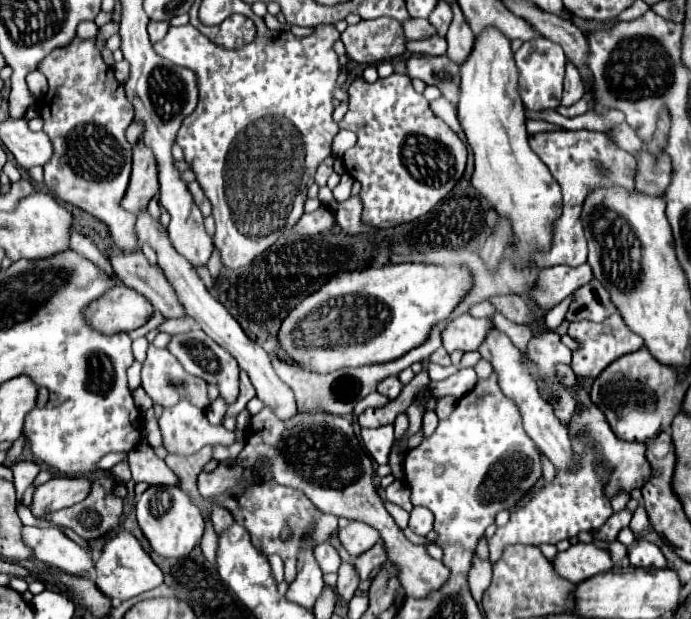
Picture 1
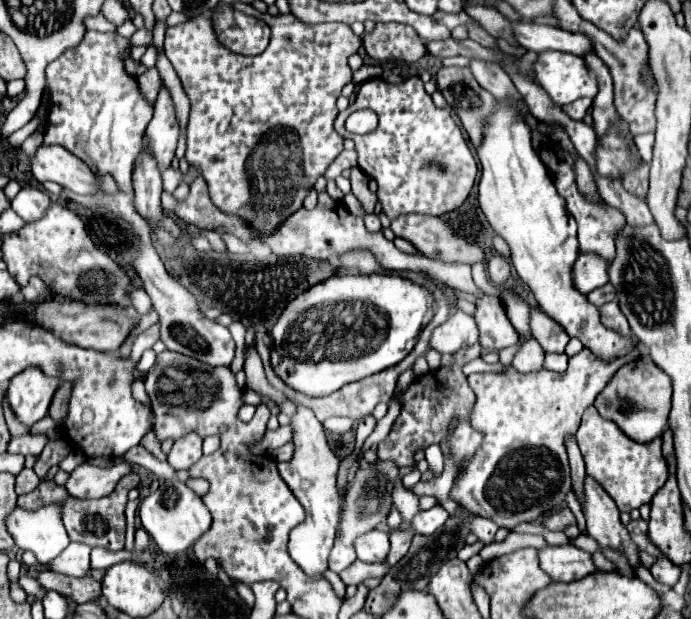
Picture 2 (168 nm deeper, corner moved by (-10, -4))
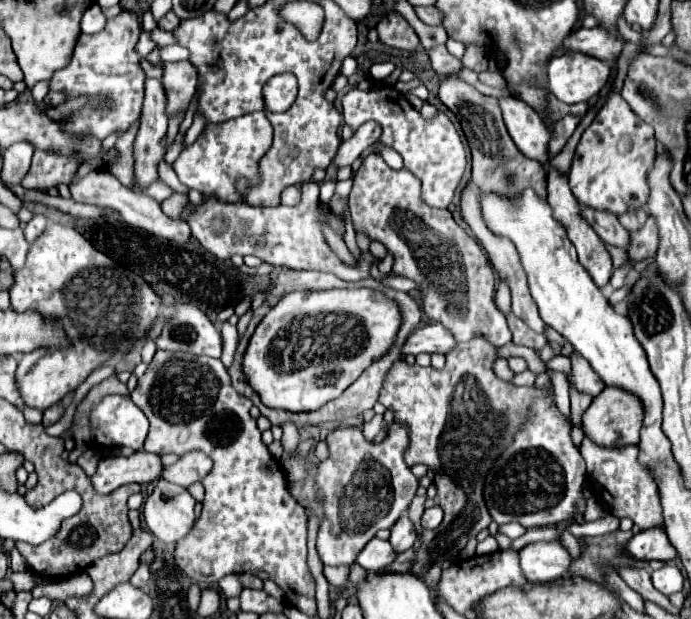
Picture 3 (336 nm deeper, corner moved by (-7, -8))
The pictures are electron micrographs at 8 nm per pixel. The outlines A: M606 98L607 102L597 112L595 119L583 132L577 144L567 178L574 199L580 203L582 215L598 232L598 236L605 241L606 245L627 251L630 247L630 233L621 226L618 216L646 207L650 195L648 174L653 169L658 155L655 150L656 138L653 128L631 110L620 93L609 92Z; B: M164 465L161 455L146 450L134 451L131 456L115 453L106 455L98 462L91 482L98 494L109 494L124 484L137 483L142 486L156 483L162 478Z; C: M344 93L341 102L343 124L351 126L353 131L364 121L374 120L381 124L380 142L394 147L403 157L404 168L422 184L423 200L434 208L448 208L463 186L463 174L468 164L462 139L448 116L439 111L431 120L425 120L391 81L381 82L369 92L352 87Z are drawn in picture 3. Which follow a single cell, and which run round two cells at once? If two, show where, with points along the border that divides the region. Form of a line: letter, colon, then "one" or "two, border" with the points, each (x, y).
A: two, border (580, 204), (582, 203), (592, 209), (606, 210), (617, 216)
B: one
C: one

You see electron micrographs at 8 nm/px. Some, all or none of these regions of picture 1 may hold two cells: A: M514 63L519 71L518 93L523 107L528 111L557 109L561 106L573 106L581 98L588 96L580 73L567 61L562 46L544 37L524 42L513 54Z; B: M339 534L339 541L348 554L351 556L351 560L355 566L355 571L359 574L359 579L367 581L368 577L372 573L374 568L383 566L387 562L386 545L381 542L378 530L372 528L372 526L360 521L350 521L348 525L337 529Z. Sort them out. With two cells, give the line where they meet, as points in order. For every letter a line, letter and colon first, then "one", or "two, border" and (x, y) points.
A: two, border (567, 61), (562, 82), (561, 100), (559, 102), (561, 104)
B: two, border (380, 541), (376, 541), (352, 560)

